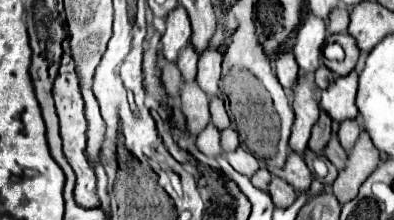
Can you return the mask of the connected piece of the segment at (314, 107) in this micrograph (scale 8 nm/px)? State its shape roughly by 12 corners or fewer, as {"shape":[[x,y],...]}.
{"shape":[[299,76],[289,146],[303,156],[319,118],[313,82]]}

